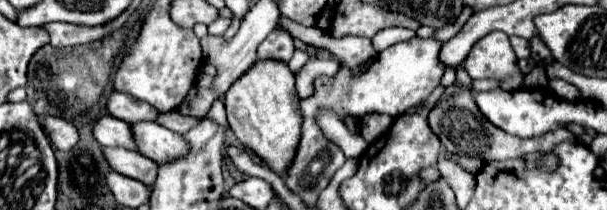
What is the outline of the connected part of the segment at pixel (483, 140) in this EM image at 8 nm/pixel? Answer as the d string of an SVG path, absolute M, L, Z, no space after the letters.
M455 84L445 88L445 100L429 112L429 126L439 136L445 150L449 150L451 154L457 154L457 156L479 158L483 162L491 162L491 160L501 162L501 160L509 160L509 158L523 158L533 152L551 152L551 150L555 150L557 144L561 144L565 140L577 142L577 138L569 130L555 130L553 134L545 134L541 138L529 138L529 140L511 136L511 134L503 132L501 128L493 126L481 114L481 110L477 108L471 94L465 94L465 90L457 90Z

